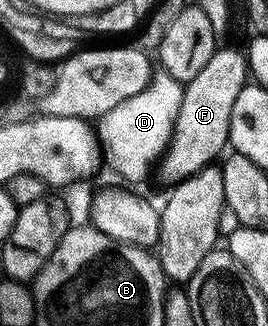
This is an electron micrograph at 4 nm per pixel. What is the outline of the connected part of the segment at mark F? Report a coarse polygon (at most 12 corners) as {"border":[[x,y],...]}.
{"border":[[221,46],[184,97],[166,157],[179,180],[215,164],[249,79]]}

